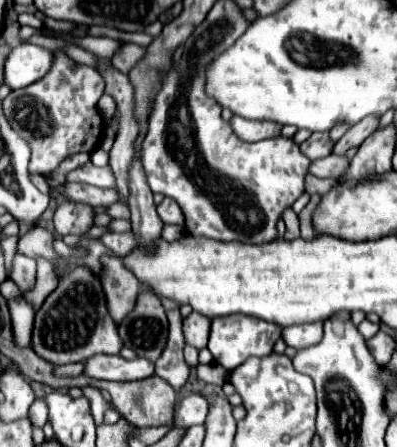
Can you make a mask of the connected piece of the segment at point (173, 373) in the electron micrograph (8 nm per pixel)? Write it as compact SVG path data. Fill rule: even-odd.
M167 311L169 317L169 341L163 355L155 363L155 373L163 377L175 391L181 391L189 379L189 365L183 359L185 339L181 333L179 311Z

